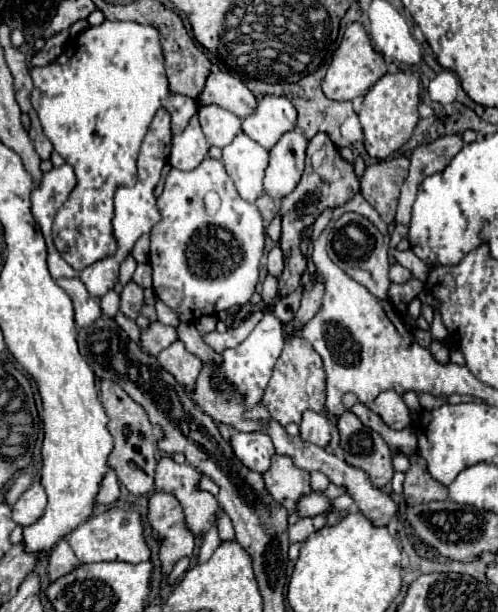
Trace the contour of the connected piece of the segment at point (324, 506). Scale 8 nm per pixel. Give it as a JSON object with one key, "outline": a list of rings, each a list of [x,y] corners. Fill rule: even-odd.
{"outline":[[[309,492],[303,494],[297,502],[297,514],[299,518],[313,518],[323,512],[331,510],[331,498],[327,498],[323,492]]]}

